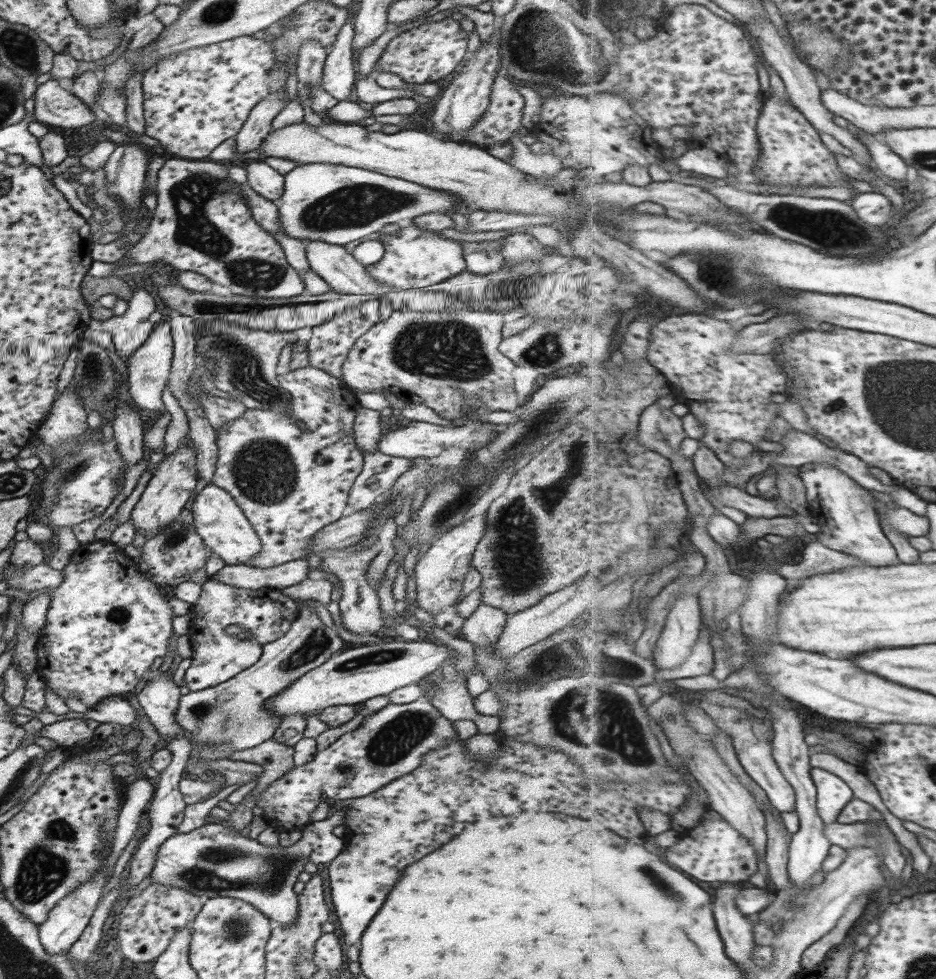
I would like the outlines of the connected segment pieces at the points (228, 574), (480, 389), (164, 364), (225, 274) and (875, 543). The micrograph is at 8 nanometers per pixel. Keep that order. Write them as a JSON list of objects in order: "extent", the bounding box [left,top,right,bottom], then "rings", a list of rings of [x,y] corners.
[{"extent":[207,559,315,591],"rings":[[[295,559],[267,568],[253,568],[247,564],[225,564],[207,579],[219,580],[223,584],[233,584],[237,588],[250,588],[251,590],[275,588],[281,591],[283,588],[293,586],[313,576],[315,574],[311,572],[307,564]]]},{"extent":[341,308,517,421],"rings":[[[461,308],[452,311],[391,311],[389,318],[377,321],[351,345],[346,359],[341,363],[341,380],[355,394],[372,390],[388,391],[399,400],[415,400],[451,421],[460,418],[461,400],[473,394],[491,411],[513,411],[517,407],[517,394],[513,389],[513,362],[498,351],[501,342],[503,315],[499,312],[468,311]]]},{"extent":[126,318,172,416],"rings":[[[164,318],[152,326],[151,333],[145,341],[130,354],[127,360],[126,380],[128,382],[129,396],[134,402],[134,406],[155,416],[159,416],[165,412],[163,402],[161,401],[161,392],[163,392],[163,388],[169,376],[172,352],[170,326]]]},{"extent":[124,156,304,298],"rings":[[[175,156],[167,159],[156,173],[155,188],[156,190],[156,206],[152,211],[151,220],[148,227],[141,235],[141,238],[126,252],[124,258],[128,262],[134,264],[143,264],[145,262],[159,261],[162,264],[168,264],[172,268],[179,271],[191,271],[205,276],[213,284],[228,287],[233,295],[259,297],[259,298],[291,298],[291,296],[299,296],[304,293],[303,282],[300,280],[299,273],[286,261],[284,252],[279,243],[266,231],[263,230],[257,221],[252,217],[250,208],[247,206],[246,200],[241,197],[240,184],[227,179],[227,169],[229,163],[218,161],[205,161],[190,159],[182,159]]]},{"extent":[801,463,900,566],"rings":[[[809,463],[801,468],[801,478],[807,484],[807,490],[817,490],[820,508],[825,520],[821,524],[819,540],[829,548],[855,554],[858,559],[865,560],[873,566],[889,566],[900,562],[900,558],[890,542],[890,538],[883,534],[880,516],[875,512],[873,496],[853,481],[849,476],[831,469],[831,464]]]}]

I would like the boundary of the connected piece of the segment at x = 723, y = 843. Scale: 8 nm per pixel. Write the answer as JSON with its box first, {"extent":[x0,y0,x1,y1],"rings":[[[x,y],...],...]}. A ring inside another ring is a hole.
{"extent":[667,818,759,884],"rings":[[[723,818],[701,819],[701,824],[693,827],[693,832],[689,832],[687,838],[683,838],[681,842],[677,842],[667,850],[667,860],[671,860],[675,868],[703,882],[737,882],[739,884],[747,882],[757,872],[757,864],[759,864],[755,845]],[[691,840],[697,840],[697,842],[691,842]]]}

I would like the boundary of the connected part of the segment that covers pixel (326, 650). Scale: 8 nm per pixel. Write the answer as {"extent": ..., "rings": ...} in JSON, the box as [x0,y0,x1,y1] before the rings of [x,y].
{"extent":[174,600,344,766],"rings":[[[314,600],[299,601],[299,614],[289,630],[277,640],[262,644],[261,656],[255,664],[221,684],[180,695],[174,714],[175,722],[184,730],[190,731],[189,739],[196,741],[189,758],[195,758],[209,766],[215,760],[227,759],[230,752],[251,748],[267,740],[274,733],[273,724],[278,725],[283,716],[272,716],[268,710],[264,710],[264,700],[278,695],[293,680],[317,668],[344,646],[335,630],[322,625],[317,614],[311,613],[307,607]]]}

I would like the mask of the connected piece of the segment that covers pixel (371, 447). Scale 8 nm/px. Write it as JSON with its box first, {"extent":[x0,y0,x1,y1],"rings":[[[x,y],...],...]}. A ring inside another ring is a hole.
{"extent":[352,406,381,452],"rings":[[[361,406],[355,411],[352,431],[359,452],[378,451],[376,444],[381,436],[379,418],[380,416],[377,411],[366,409]]]}

